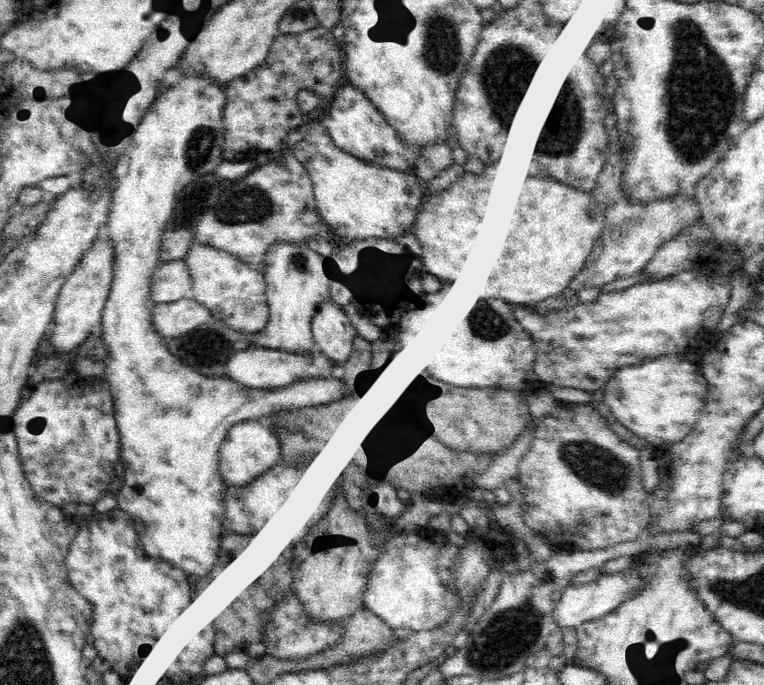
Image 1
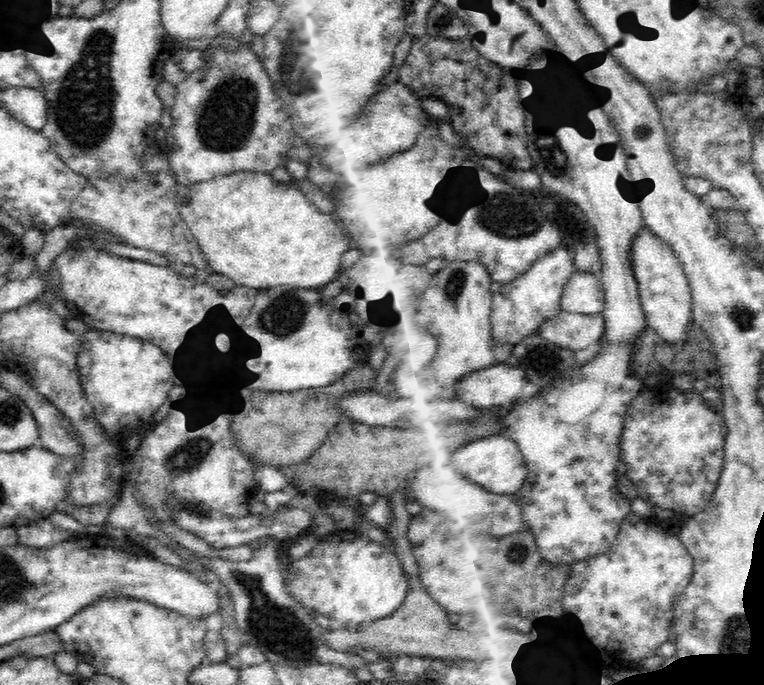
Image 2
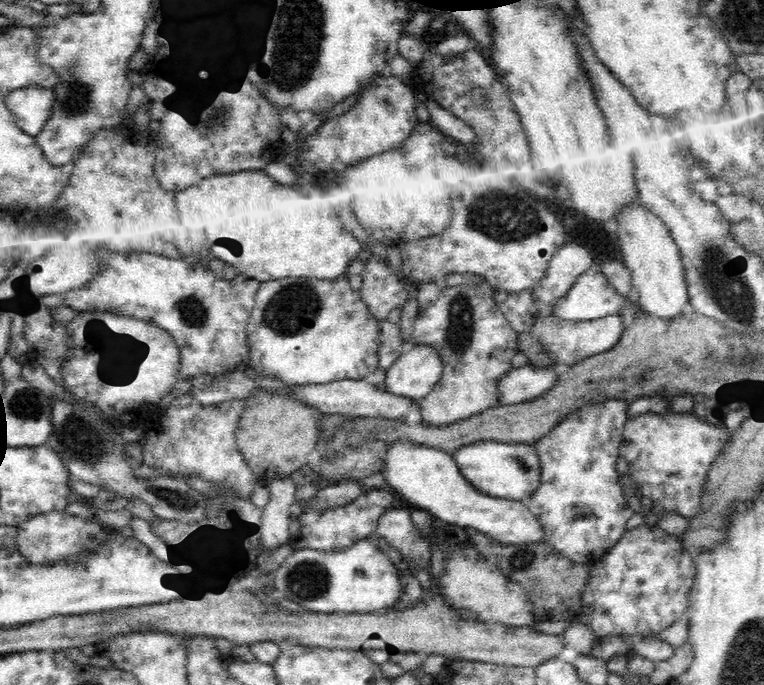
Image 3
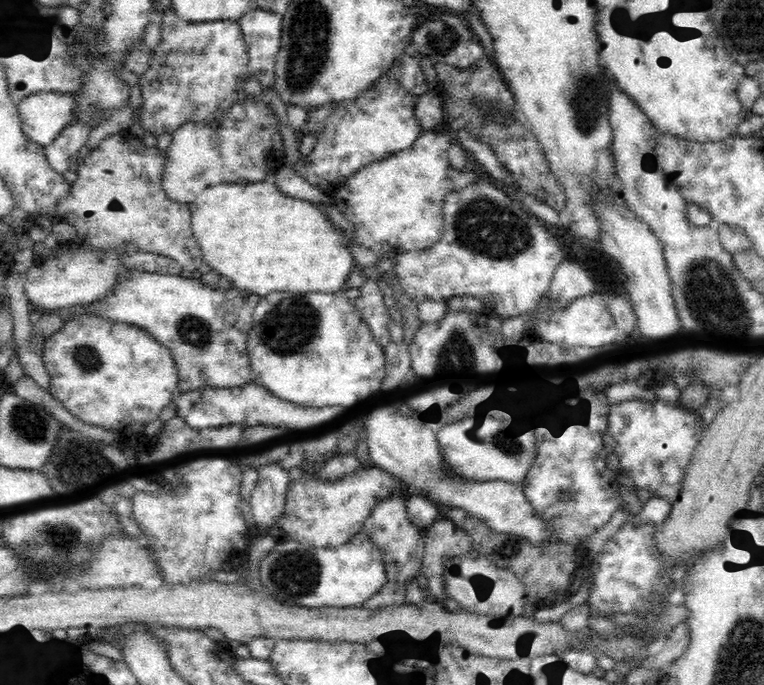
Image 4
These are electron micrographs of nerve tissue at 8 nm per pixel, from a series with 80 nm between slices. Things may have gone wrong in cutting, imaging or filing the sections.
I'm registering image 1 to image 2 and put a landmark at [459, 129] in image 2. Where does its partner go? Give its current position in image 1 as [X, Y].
[290, 124]

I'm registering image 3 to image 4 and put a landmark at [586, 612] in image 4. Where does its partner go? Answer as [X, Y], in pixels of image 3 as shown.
[595, 623]

